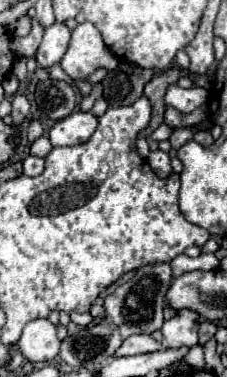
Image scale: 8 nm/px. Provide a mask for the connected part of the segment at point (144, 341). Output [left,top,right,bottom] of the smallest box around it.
[114,336,162,356]

